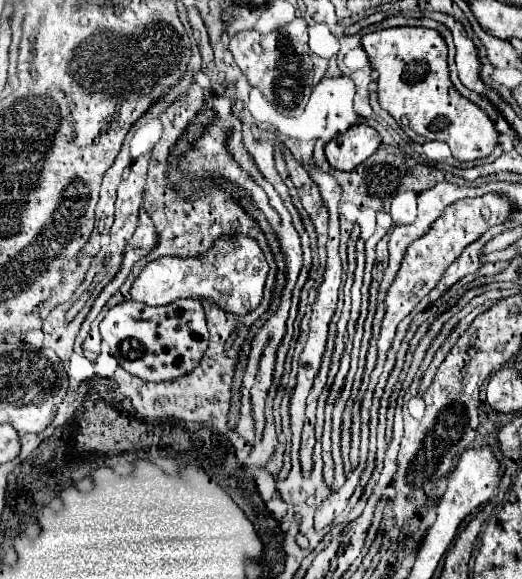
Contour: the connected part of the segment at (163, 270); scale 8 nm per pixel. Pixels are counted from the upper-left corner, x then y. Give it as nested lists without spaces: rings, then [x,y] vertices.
[[[219,236],[209,252],[187,258],[159,258],[149,262],[131,288],[131,300],[147,306],[165,306],[179,298],[209,300],[221,310],[237,316],[251,314],[263,300],[269,264],[251,236]]]

